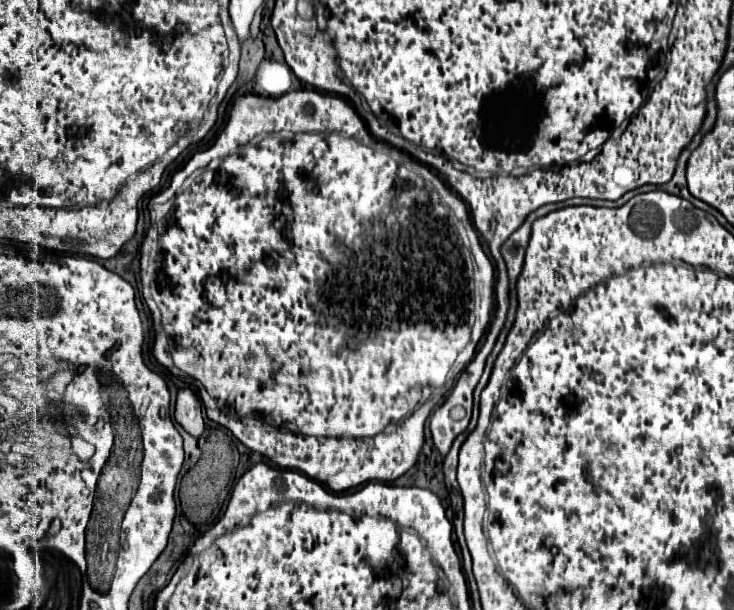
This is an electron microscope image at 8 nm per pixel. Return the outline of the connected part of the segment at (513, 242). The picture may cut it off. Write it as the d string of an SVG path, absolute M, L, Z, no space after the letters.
M546 204L546 206L540 206L540 210L534 210L532 214L528 214L528 218L524 220L524 224L502 244L502 258L506 262L506 268L508 268L508 278L510 278L510 288L514 288L516 284L516 278L522 270L522 262L524 262L524 250L528 246L528 238L530 238L530 226L536 218L556 210L556 208L562 208L566 204Z

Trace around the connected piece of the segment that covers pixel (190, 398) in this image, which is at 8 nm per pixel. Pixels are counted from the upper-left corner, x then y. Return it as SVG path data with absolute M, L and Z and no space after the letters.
M180 388L176 396L176 422L194 438L202 436L204 432L204 418L202 418L202 402L192 388Z

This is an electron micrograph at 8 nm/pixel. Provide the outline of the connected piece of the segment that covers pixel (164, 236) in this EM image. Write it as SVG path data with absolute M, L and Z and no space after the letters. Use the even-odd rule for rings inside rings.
M314 90L288 92L276 100L254 96L254 94L242 96L236 100L230 112L228 124L218 136L216 144L210 150L196 154L188 162L188 168L184 168L172 180L172 182L178 182L176 186L180 186L182 182L192 182L192 184L184 188L182 194L176 196L172 214L166 216L166 226L160 232L162 266L160 266L158 282L154 288L154 300L158 306L154 304L151 294L151 287L157 273L157 261L160 258L159 235L156 227L149 227L141 245L142 296L146 298L146 304L150 306L154 320L160 320L160 312L162 312L162 324L168 336L168 342L166 342L166 336L156 334L154 358L166 368L170 368L172 374L174 374L174 368L178 366L182 372L198 380L208 390L206 394L200 392L208 418L226 426L244 446L248 446L254 452L260 452L262 456L268 456L272 462L276 462L282 468L300 470L312 480L326 484L332 492L344 492L368 480L384 480L384 482L396 480L398 476L402 476L406 470L410 470L416 464L418 454L424 444L426 418L429 418L435 407L442 402L445 393L451 390L458 375L465 370L476 353L478 344L474 348L474 354L466 354L470 346L470 338L476 338L476 334L472 334L472 328L478 317L474 312L490 312L491 317L494 307L495 268L480 246L480 237L474 231L476 229L471 223L472 219L468 215L464 202L444 186L438 173L416 161L418 160L409 154L392 148L390 144L382 144L374 140L364 120L360 120L354 108L338 96L314 92ZM280 132L284 132L286 136L278 138ZM212 160L220 160L218 168L210 168ZM390 222L398 224L396 234L392 236L374 234L374 232L370 234L370 226L388 228L392 226ZM208 394L212 394L216 402ZM236 412L238 414L260 414L260 418L230 416ZM266 422L276 426L276 430L268 428Z

